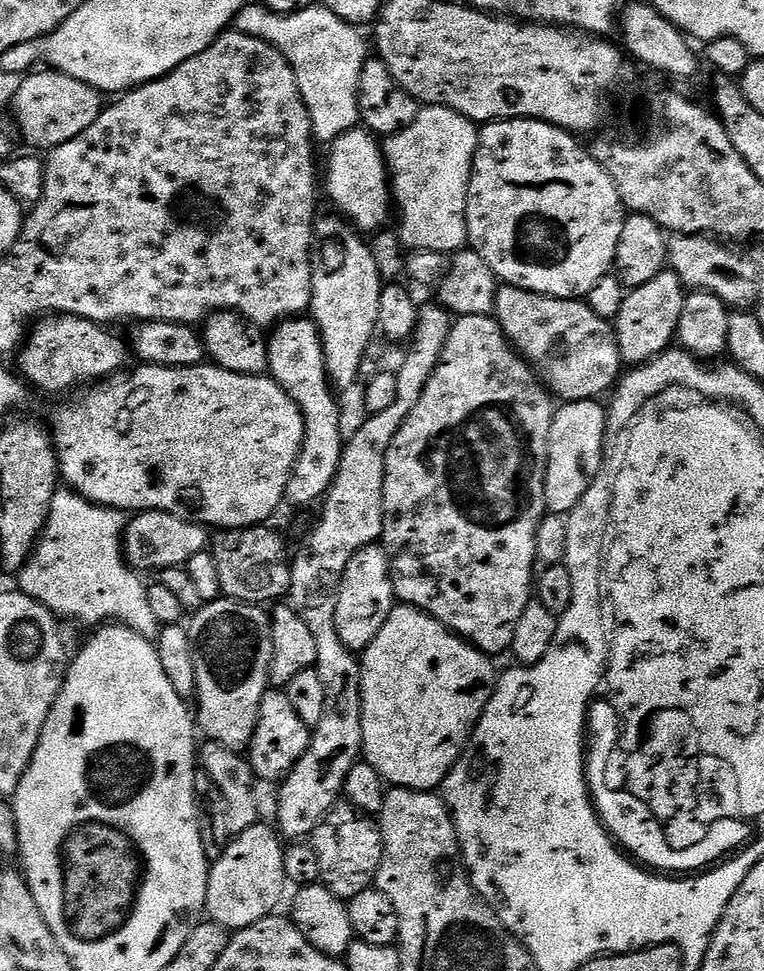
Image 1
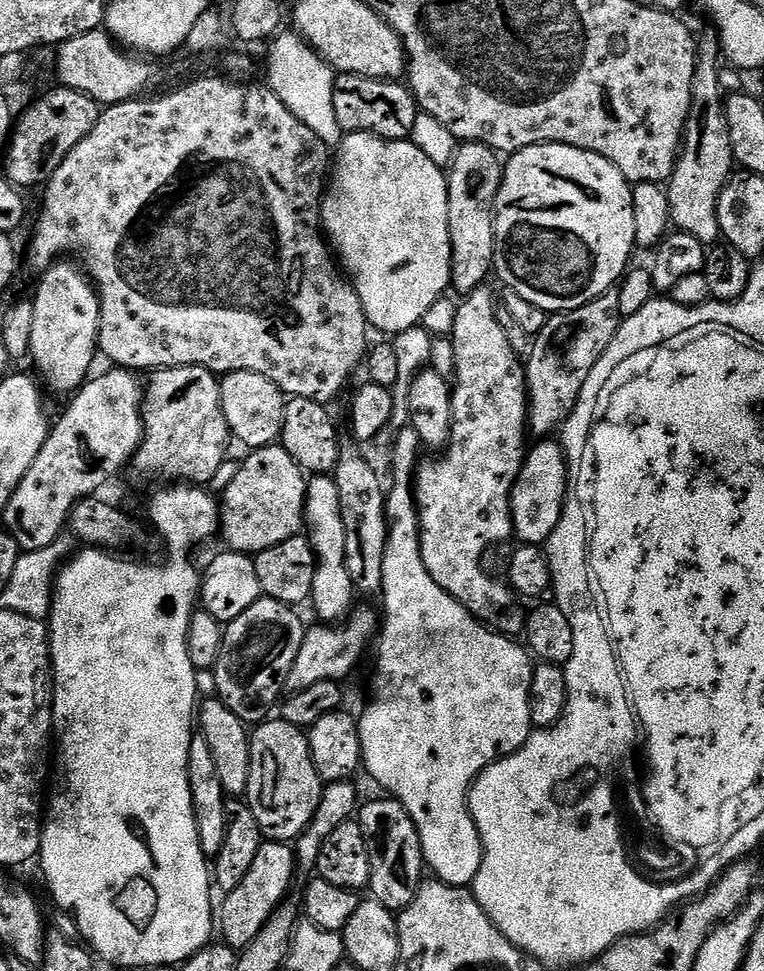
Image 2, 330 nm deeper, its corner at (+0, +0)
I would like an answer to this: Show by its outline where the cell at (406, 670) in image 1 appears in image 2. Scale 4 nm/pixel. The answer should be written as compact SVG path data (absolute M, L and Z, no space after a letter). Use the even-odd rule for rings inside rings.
M412 427L404 428L395 433L394 438L396 438L396 449L392 452L392 472L396 475L396 481L393 484L390 484L390 487L386 492L386 511L388 513L388 537L386 538L386 554L382 558L382 586L380 591L382 593L382 601L384 600L384 612L382 608L382 631L378 636L378 644L380 640L380 653L376 656L376 681L372 684L372 701L368 704L368 709L364 713L359 713L358 723L360 725L360 741L362 742L362 754L364 759L362 761L363 767L372 774L375 778L378 778L378 782L384 787L385 793L394 800L400 801L405 810L408 811L410 818L413 819L414 826L417 827L417 832L421 838L421 850L424 852L424 862L427 868L427 871L430 873L433 872L435 879L442 884L449 884L455 888L468 888L474 882L474 878L478 874L478 870L482 866L482 858L484 857L484 847L482 846L482 838L478 834L478 826L474 822L474 818L470 814L468 809L468 792L472 788L473 782L480 777L480 773L484 769L489 768L495 760L499 760L502 756L509 756L514 754L522 745L528 741L529 736L532 735L534 727L531 720L531 710L530 710L530 698L531 698L531 678L532 672L534 669L534 660L530 655L527 647L523 643L517 642L511 636L502 636L499 632L488 627L487 624L482 624L480 621L475 620L475 618L465 610L462 605L450 594L446 594L446 590L442 590L442 586L438 586L438 582L434 582L434 578L430 578L430 570L426 570L426 562L422 562L422 546L420 545L420 511L416 509L416 493L414 491L414 477L416 474L416 469L418 467L418 459L416 460L416 455L419 452L422 452L422 445L418 434L413 430Z

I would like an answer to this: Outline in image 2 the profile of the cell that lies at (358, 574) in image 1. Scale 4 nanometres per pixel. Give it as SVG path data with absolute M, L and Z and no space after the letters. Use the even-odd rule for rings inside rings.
M357 607L343 622L320 622L317 628L309 627L302 638L302 646L298 650L298 658L294 658L294 666L290 666L288 683L289 693L302 690L306 686L314 686L314 682L344 682L344 679L355 670L378 632L378 612L372 608Z

